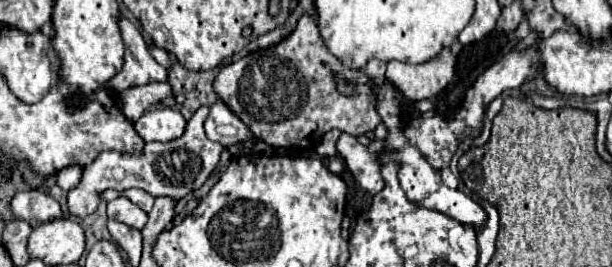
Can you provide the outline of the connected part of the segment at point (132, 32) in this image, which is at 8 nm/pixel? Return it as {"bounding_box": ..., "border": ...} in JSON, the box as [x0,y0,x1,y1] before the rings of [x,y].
{"bounding_box":[110,16,168,92],"border":[[[124,16],[120,18],[120,30],[126,46],[124,68],[110,80],[110,88],[122,92],[150,82],[168,82],[168,70],[152,58],[140,30]]]}

